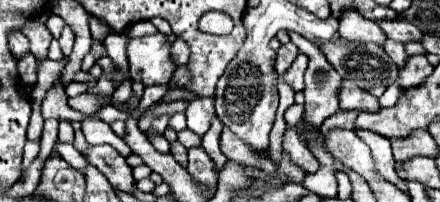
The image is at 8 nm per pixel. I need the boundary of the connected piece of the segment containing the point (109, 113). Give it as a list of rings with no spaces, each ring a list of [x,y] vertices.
[[[106,105],[104,109],[96,111],[94,115],[96,115],[96,117],[100,117],[102,121],[106,121],[106,123],[112,123],[112,121],[116,121],[116,119],[126,121],[126,117],[128,117],[128,113],[126,113],[126,111],[120,111],[120,109],[118,109],[118,107],[114,107],[114,105]]]

